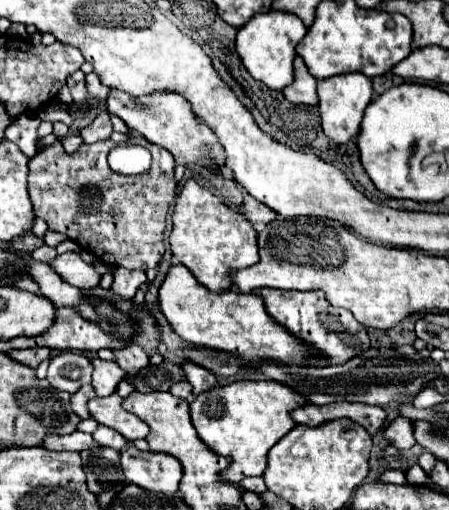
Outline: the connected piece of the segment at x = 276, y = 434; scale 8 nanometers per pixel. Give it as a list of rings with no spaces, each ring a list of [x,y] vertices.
[[[242,380],[216,386],[190,402],[192,424],[200,440],[218,456],[230,458],[230,466],[220,472],[222,480],[238,484],[246,476],[260,476],[266,468],[268,450],[294,428],[288,412],[304,404],[304,398],[272,380]]]

